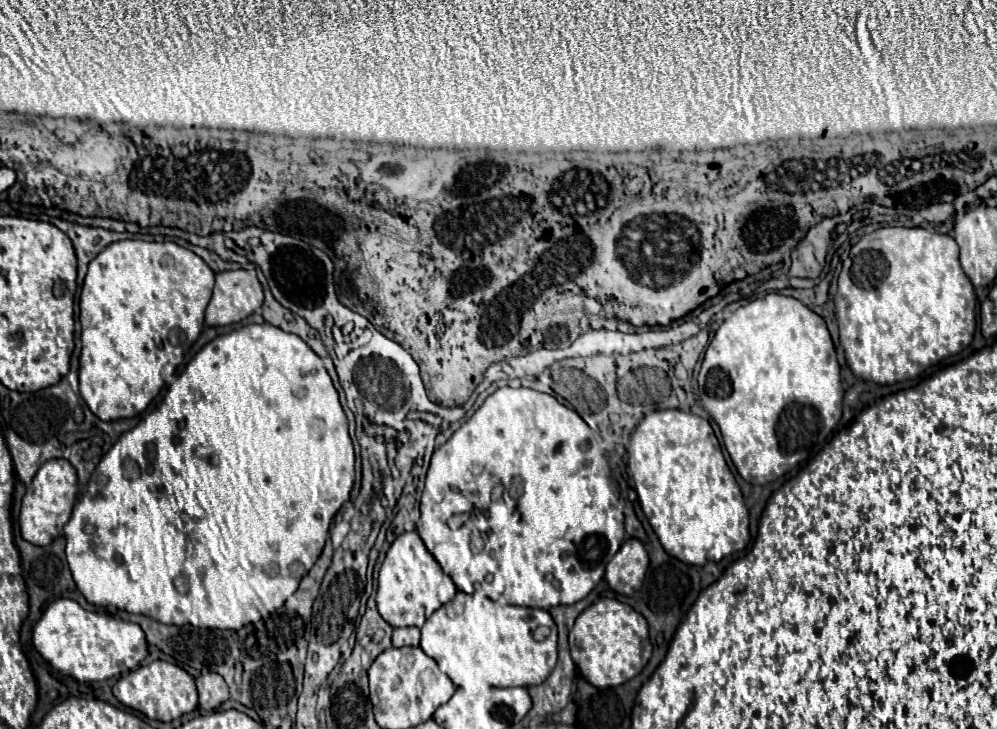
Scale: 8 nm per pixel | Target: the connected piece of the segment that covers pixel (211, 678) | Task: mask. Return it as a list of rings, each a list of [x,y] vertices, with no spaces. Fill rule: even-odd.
[[[206,672],[196,678],[198,694],[200,694],[200,708],[210,712],[216,710],[222,702],[228,700],[228,686],[220,674]]]

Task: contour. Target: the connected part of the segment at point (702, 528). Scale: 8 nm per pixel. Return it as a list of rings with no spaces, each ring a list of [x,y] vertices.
[[[656,410],[632,432],[628,454],[628,468],[636,484],[640,506],[670,556],[686,564],[704,566],[708,560],[720,560],[749,543],[748,508],[708,420],[682,410]]]

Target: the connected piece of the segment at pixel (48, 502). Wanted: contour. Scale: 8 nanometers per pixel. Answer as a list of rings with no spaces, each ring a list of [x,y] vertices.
[[[62,458],[44,462],[22,498],[20,508],[22,538],[28,540],[30,544],[50,544],[54,538],[58,538],[62,534],[64,524],[70,520],[76,494],[78,494],[78,478],[72,464],[68,464],[68,460]]]

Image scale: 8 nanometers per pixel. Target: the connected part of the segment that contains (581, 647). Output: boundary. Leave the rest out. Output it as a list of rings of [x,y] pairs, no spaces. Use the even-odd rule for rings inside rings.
[[[602,598],[588,606],[570,630],[570,650],[580,674],[598,688],[620,686],[642,672],[652,654],[648,624],[632,606],[614,598]]]

